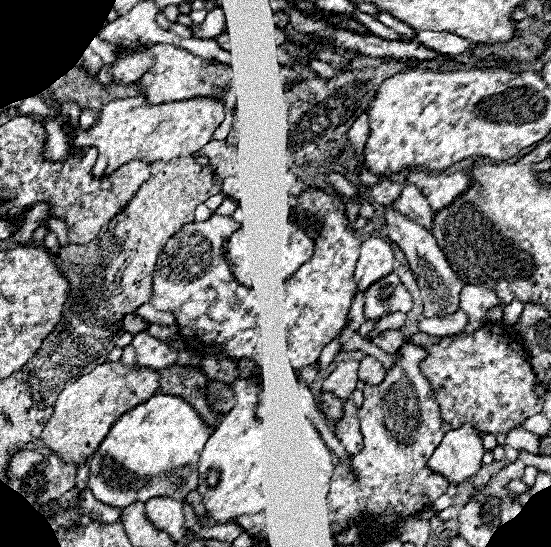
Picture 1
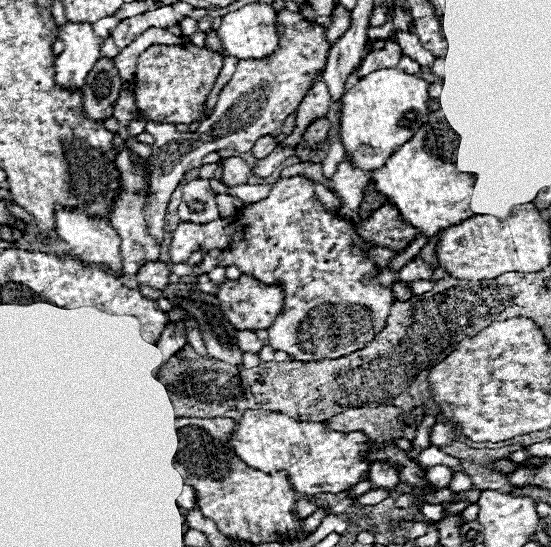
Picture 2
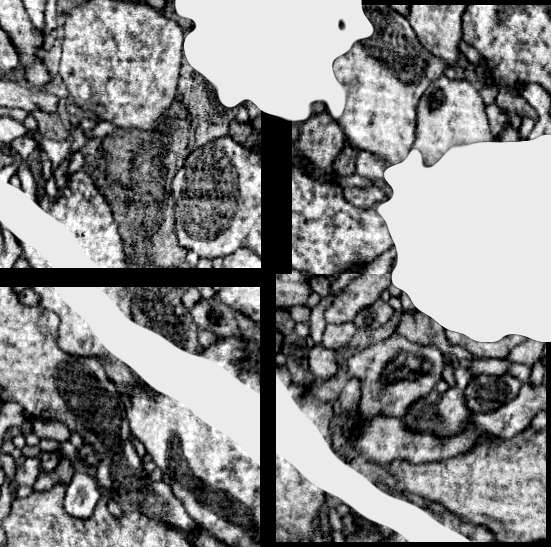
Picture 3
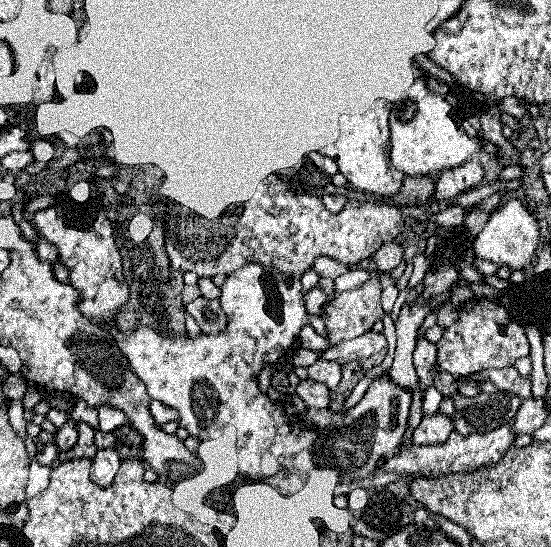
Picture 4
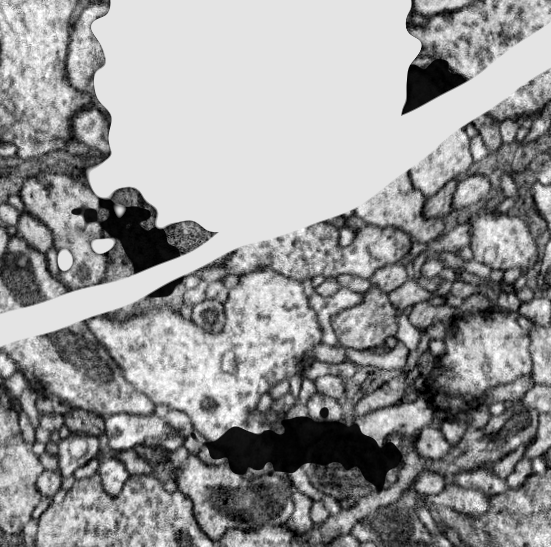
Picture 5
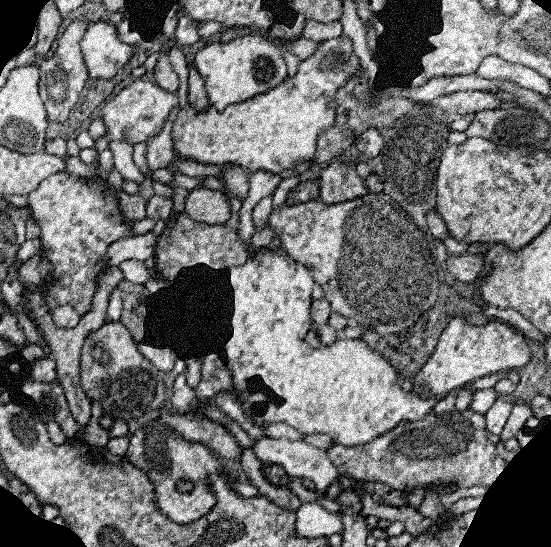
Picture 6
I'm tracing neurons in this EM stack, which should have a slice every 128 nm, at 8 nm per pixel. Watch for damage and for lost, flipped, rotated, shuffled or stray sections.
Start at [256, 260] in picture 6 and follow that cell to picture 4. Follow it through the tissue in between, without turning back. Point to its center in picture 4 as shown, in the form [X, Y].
[212, 380]

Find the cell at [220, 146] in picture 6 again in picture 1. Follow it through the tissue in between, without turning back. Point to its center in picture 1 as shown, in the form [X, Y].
[156, 448]

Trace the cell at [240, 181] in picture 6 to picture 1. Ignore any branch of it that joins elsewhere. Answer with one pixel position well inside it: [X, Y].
[293, 321]

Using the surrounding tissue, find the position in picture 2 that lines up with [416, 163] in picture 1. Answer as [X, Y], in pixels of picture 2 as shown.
[114, 297]

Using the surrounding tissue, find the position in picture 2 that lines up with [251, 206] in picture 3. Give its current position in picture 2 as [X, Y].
[323, 287]

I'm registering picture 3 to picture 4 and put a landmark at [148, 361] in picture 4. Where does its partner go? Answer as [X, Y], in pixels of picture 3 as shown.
[121, 387]

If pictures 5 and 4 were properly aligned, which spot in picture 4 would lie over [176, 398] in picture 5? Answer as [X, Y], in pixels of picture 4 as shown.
[170, 385]

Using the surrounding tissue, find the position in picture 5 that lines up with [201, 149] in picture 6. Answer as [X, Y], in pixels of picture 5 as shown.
[418, 236]

